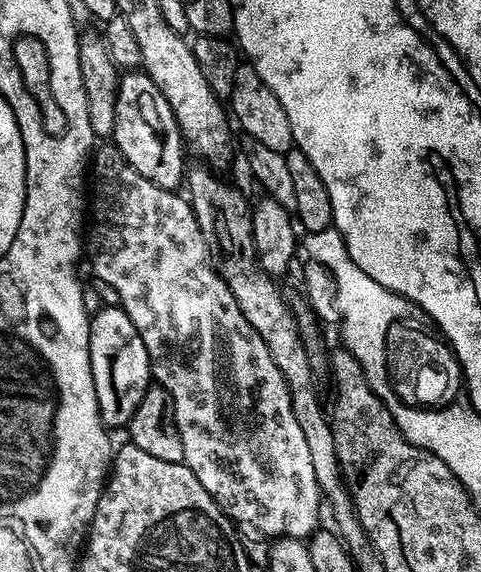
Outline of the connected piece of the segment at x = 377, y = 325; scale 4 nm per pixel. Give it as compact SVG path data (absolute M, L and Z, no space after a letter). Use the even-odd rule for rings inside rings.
M335 227L319 232L307 232L304 236L304 252L306 256L324 262L334 273L334 281L338 287L338 305L342 311L340 329L342 328L341 347L353 354L356 362L360 362L360 370L368 374L376 374L384 361L385 348L383 345L383 332L388 329L388 322L393 316L398 316L401 320L407 321L416 306L410 300L405 300L400 294L380 286L348 254L346 244L342 241L342 236Z

